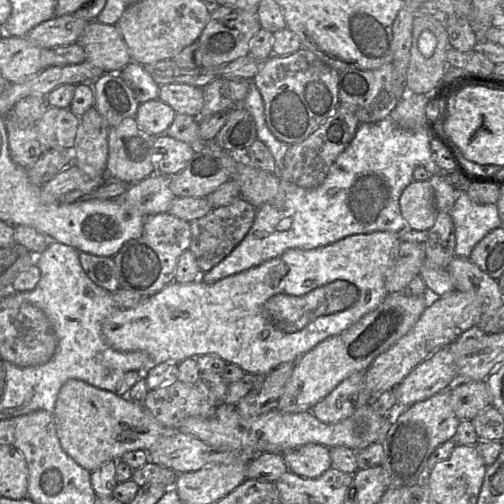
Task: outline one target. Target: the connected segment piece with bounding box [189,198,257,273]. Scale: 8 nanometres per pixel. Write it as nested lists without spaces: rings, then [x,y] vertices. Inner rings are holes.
[[[243,198],[228,206],[212,209],[207,215],[190,222],[189,250],[194,255],[201,273],[206,273],[220,263],[243,240],[251,229],[257,208]]]

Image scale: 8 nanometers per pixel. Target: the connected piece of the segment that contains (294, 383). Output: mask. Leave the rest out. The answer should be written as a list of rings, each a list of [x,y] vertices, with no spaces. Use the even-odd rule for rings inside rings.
[[[388,293],[375,310],[341,333],[328,337],[297,360],[276,410],[283,413],[311,411],[344,379],[356,372],[366,371],[376,357],[385,353],[413,328],[426,308],[424,296]]]

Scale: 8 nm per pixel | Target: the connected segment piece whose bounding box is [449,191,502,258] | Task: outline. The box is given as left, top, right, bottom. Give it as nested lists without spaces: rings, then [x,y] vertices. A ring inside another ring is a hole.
[[[466,191],[460,192],[449,212],[454,224],[455,256],[469,258],[475,245],[490,231],[502,227],[496,204],[474,203]]]

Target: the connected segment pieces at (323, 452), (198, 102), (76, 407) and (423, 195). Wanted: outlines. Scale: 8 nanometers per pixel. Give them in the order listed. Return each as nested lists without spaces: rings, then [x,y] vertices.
[[[309,443],[282,454],[287,468],[304,478],[317,478],[332,467],[330,448]]]
[[[185,83],[161,85],[158,99],[168,104],[176,113],[197,118],[200,118],[204,105],[203,88]]]
[[[77,379],[66,381],[61,387],[53,417],[62,449],[89,472],[105,462],[120,461],[127,452],[147,451],[159,438],[179,432],[161,425],[141,402]]]
[[[429,180],[412,181],[399,199],[402,217],[412,230],[428,231],[435,223],[437,210]]]

